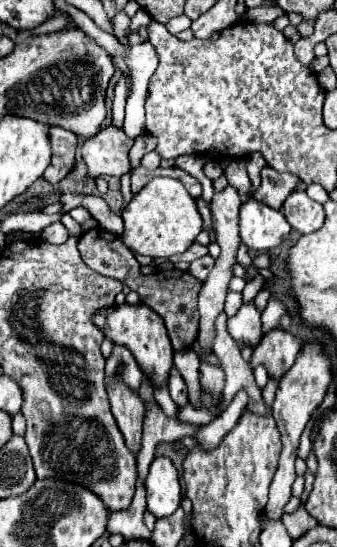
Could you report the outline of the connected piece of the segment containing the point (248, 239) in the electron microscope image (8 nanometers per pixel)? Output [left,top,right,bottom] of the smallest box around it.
[240,198,290,250]

